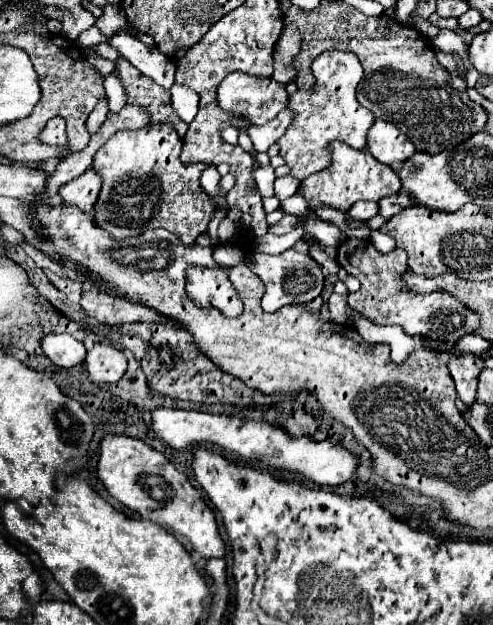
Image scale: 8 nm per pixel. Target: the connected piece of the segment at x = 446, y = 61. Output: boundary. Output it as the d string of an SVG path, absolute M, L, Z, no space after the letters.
M433 48L433 51L437 57L437 60L440 62L440 64L447 69L450 72L456 72L461 78L465 80L462 74L459 73L459 69L456 65L455 60L452 58L452 56L445 54L436 48Z

